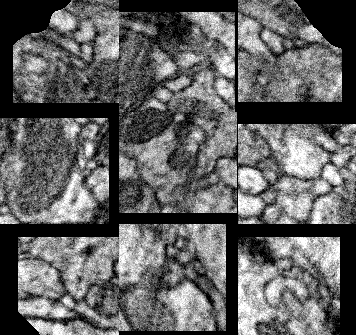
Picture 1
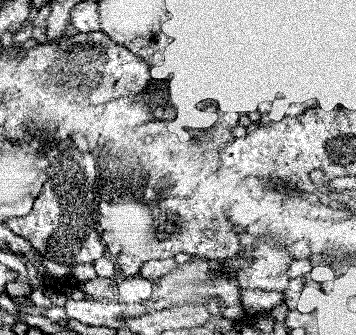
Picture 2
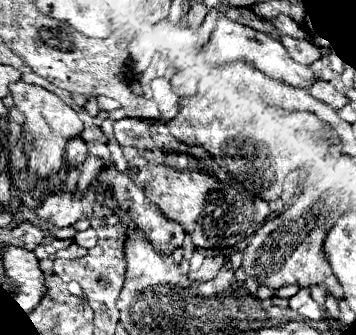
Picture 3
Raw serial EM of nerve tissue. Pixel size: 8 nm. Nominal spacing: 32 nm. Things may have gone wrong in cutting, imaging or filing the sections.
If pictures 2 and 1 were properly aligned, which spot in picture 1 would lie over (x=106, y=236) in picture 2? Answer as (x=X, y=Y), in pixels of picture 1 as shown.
(x=168, y=84)

